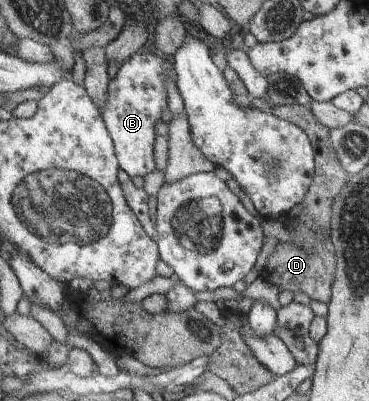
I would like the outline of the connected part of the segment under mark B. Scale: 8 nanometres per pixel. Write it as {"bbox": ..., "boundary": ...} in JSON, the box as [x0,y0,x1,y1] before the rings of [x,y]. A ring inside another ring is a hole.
{"bbox":[102,51,172,178],"boundary":[[[141,51],[129,61],[125,62],[118,70],[118,74],[110,79],[109,99],[102,111],[102,117],[106,121],[106,127],[110,135],[114,137],[117,159],[122,169],[132,178],[135,176],[145,177],[157,169],[155,163],[155,141],[157,141],[157,123],[163,119],[163,113],[167,111],[167,79],[171,75],[172,64],[161,55]]]}

